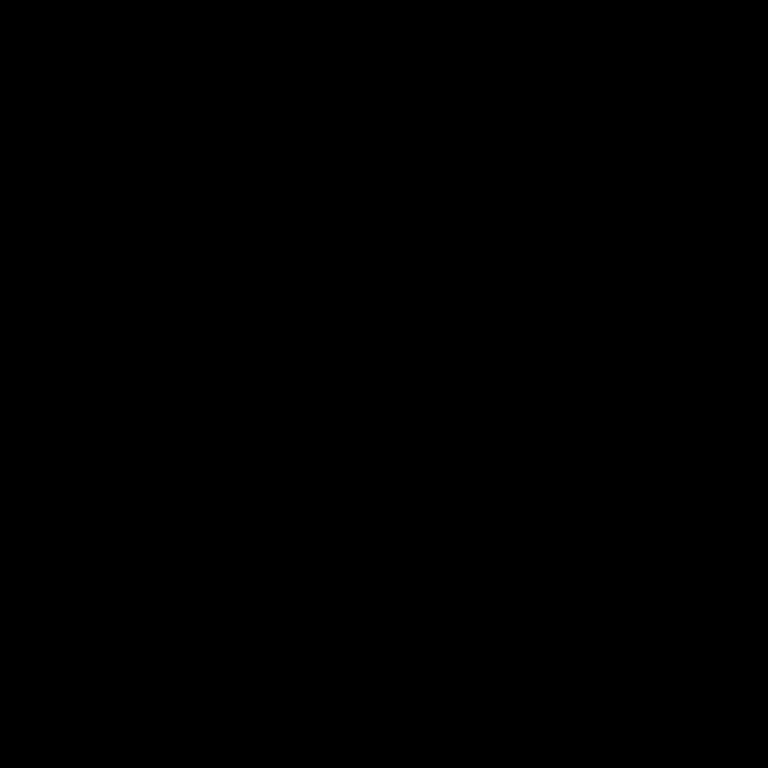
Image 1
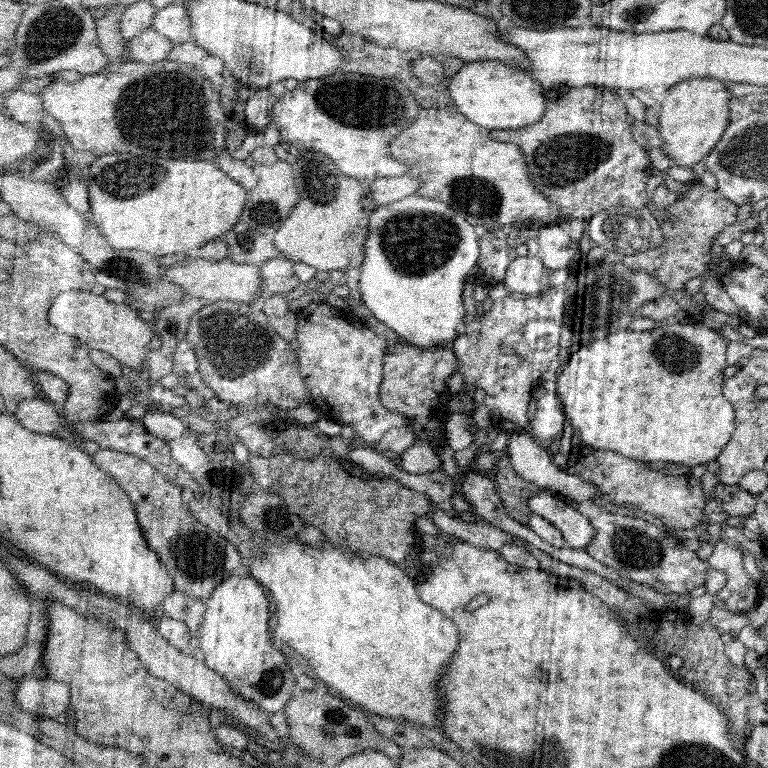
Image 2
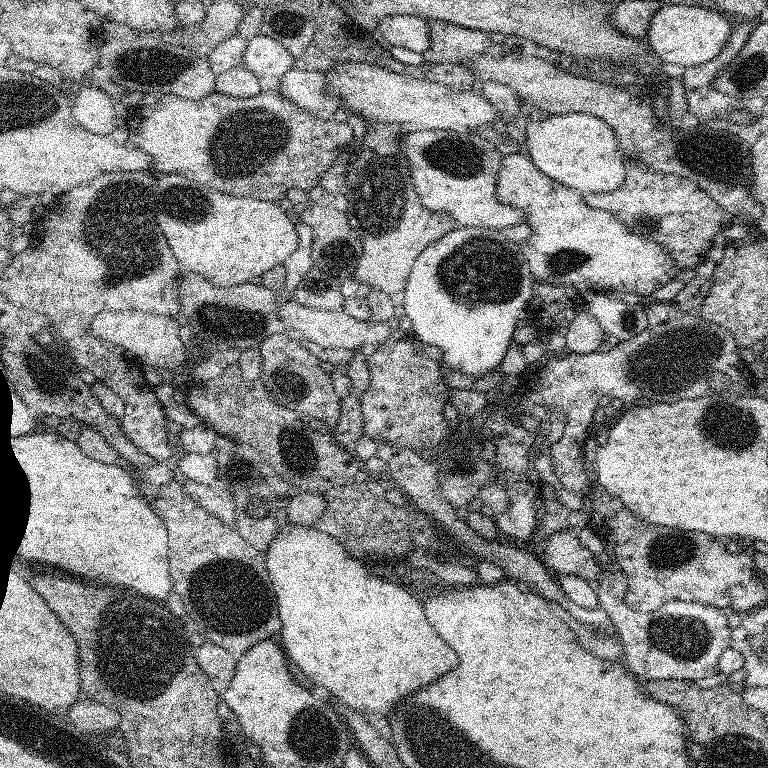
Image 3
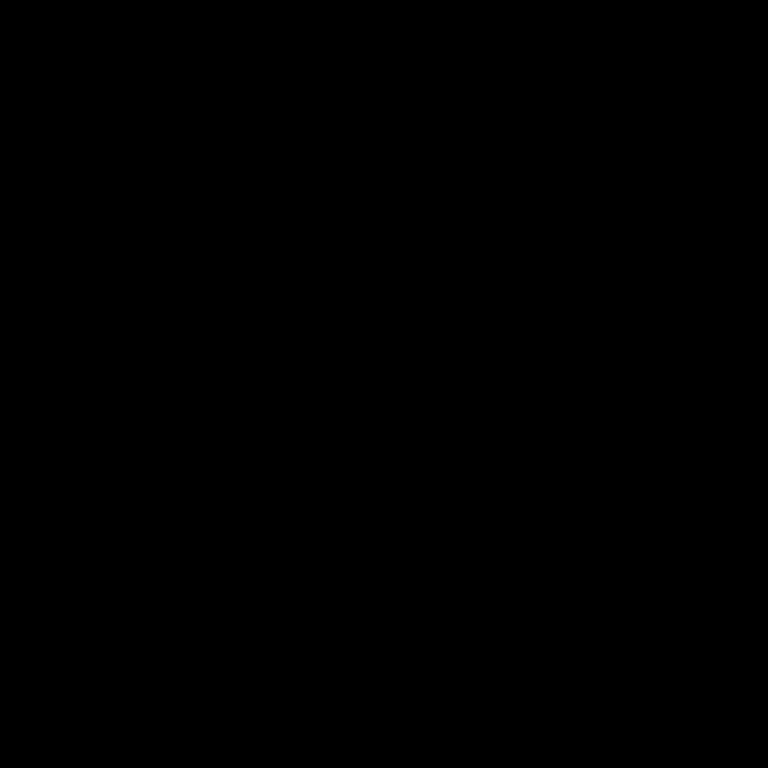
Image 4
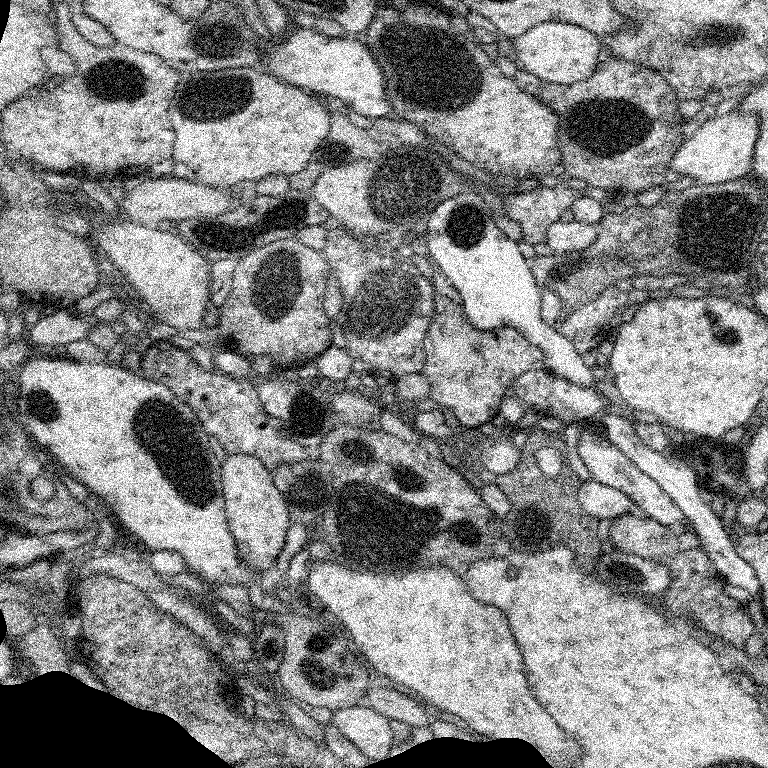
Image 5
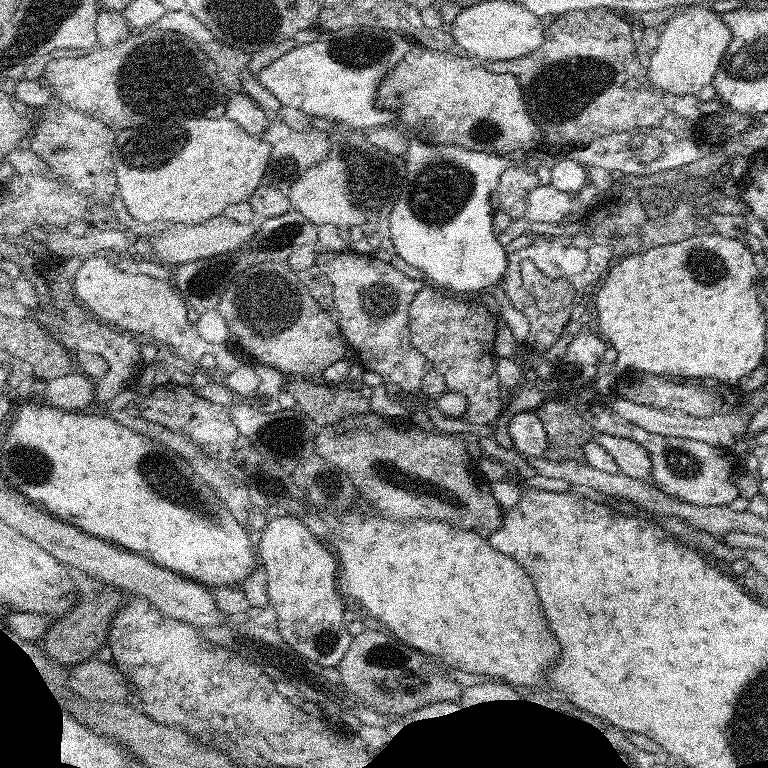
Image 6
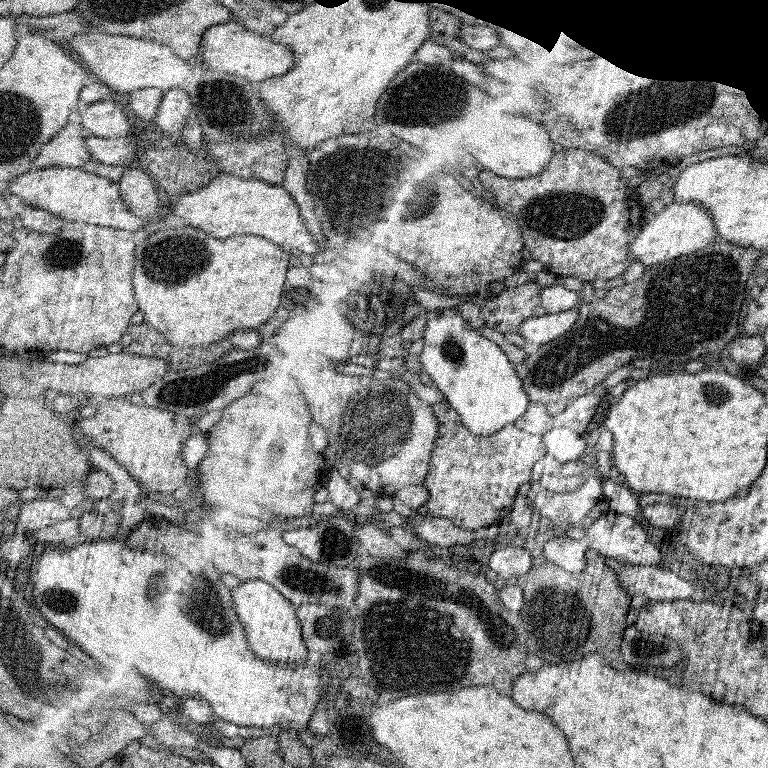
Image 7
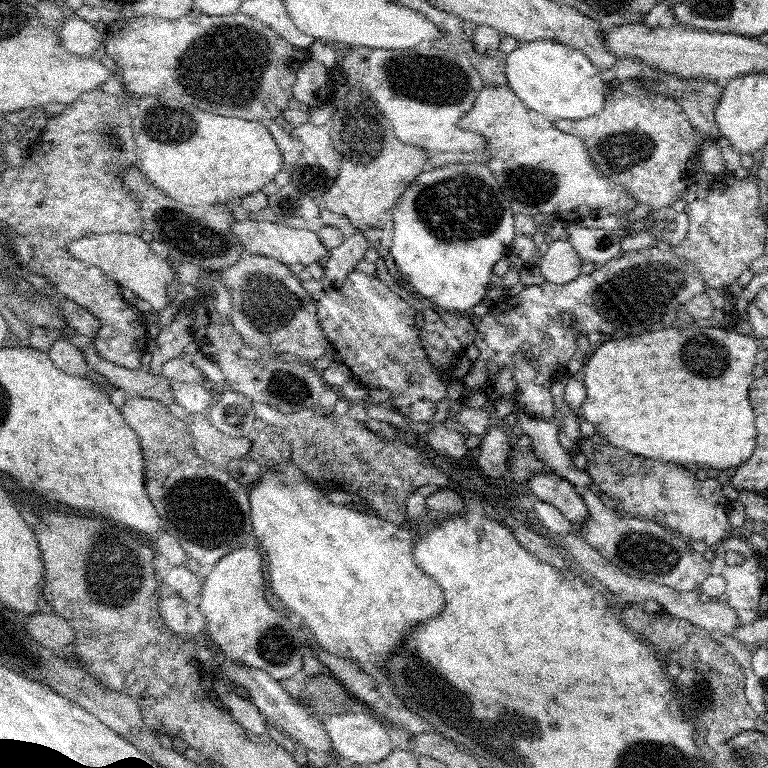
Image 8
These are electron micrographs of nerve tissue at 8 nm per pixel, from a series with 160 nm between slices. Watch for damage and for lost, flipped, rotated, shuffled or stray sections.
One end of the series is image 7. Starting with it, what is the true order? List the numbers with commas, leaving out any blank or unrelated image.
7, 5, 6, 2, 8, 3

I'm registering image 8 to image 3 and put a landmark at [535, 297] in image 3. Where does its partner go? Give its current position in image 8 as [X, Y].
[516, 221]

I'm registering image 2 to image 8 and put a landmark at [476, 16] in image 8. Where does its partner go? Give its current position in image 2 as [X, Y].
[417, 36]

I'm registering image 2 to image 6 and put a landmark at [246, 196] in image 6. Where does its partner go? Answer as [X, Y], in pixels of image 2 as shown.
[225, 239]

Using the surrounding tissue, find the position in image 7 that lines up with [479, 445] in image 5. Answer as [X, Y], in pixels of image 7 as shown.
[493, 546]

